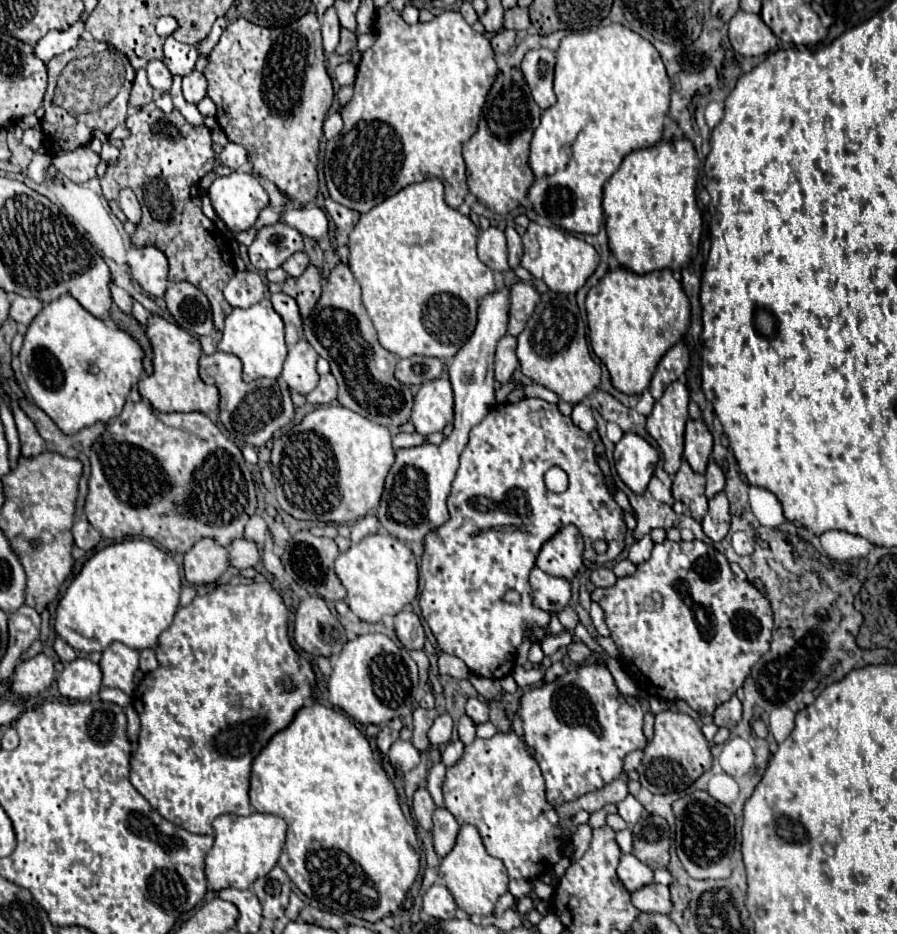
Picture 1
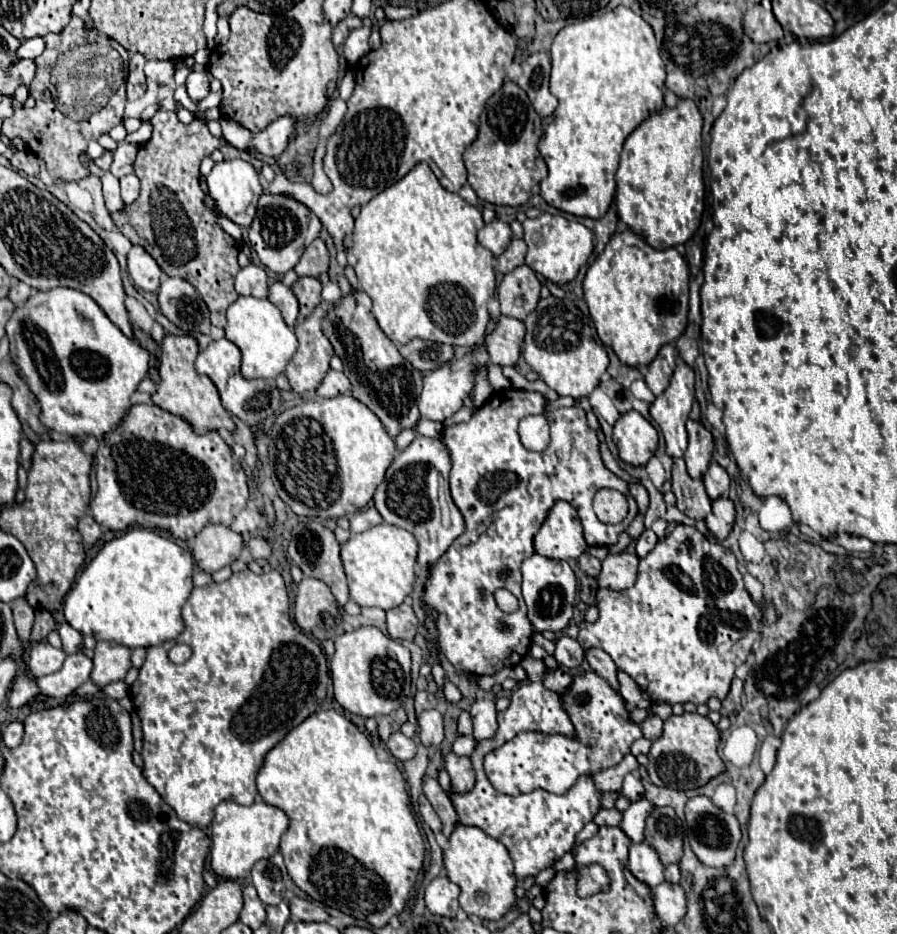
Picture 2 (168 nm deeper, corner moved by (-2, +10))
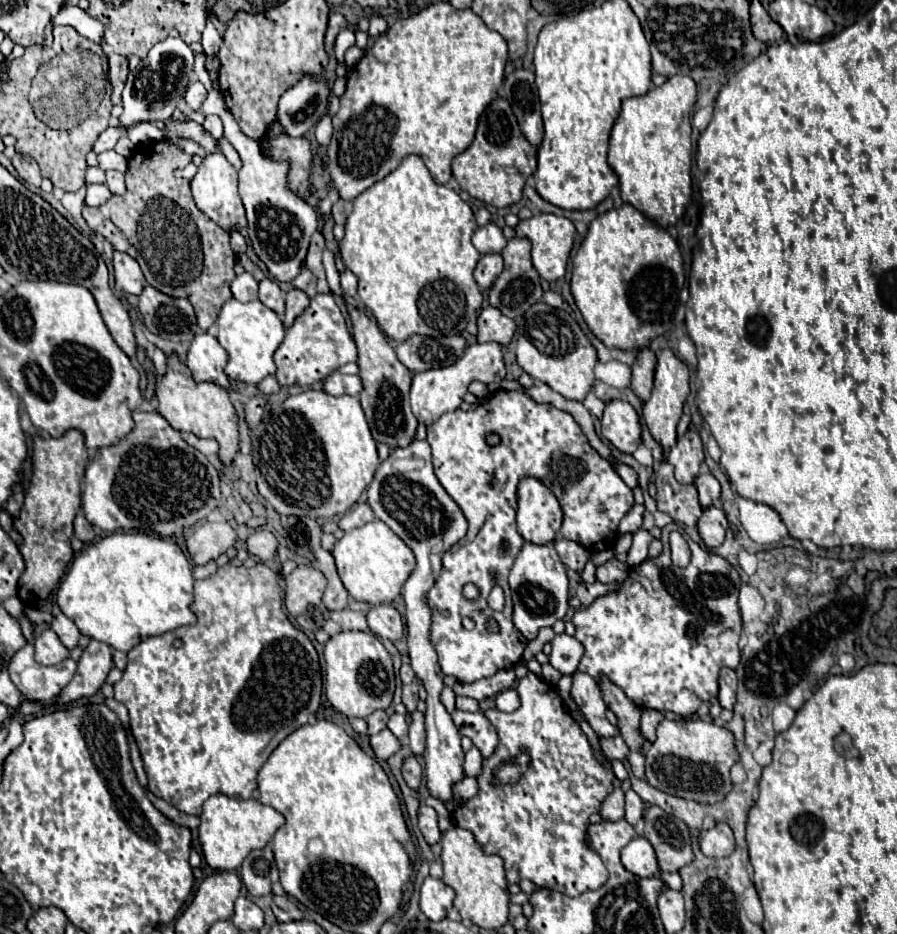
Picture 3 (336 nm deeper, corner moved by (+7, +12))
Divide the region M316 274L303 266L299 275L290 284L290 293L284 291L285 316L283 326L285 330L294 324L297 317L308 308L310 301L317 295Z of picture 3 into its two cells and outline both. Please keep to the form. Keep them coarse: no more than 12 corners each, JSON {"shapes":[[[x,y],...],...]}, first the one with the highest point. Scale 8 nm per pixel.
{"shapes":[[[303,266],[290,287],[317,295],[316,274]],[[290,287],[284,291],[285,330],[308,308],[304,291]]]}

